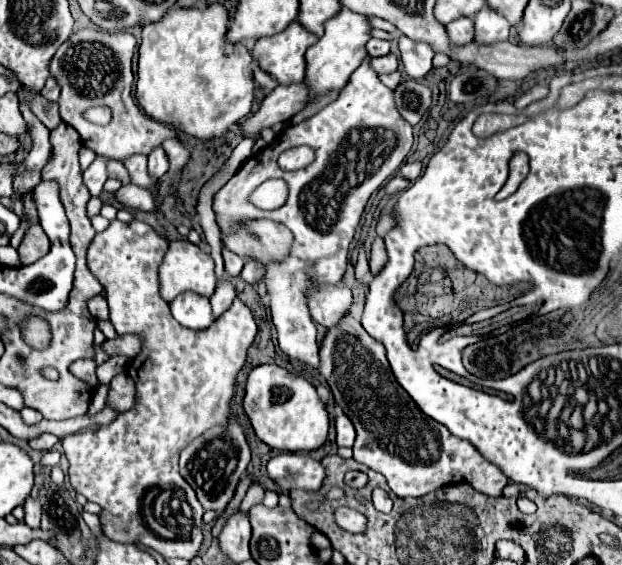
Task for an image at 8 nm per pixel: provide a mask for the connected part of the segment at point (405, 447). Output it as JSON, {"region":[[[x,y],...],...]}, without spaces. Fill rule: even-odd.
{"region":[[[347,314],[347,316],[343,316],[343,322],[339,322],[339,326],[329,328],[327,336],[321,344],[319,356],[321,356],[319,370],[325,376],[327,384],[331,386],[335,402],[343,408],[343,412],[355,424],[357,440],[353,444],[353,458],[357,462],[369,466],[371,470],[381,472],[387,478],[387,484],[393,494],[397,494],[399,498],[425,496],[441,486],[455,484],[461,480],[467,482],[469,486],[473,486],[481,494],[487,494],[493,498],[503,494],[503,488],[509,482],[507,476],[503,476],[503,472],[495,464],[485,460],[471,442],[455,438],[443,424],[431,420],[417,408],[417,404],[411,400],[411,396],[407,392],[403,392],[403,388],[395,380],[395,376],[389,368],[389,362],[385,358],[385,348],[365,332],[365,328],[361,326],[361,322],[357,318]]]}

